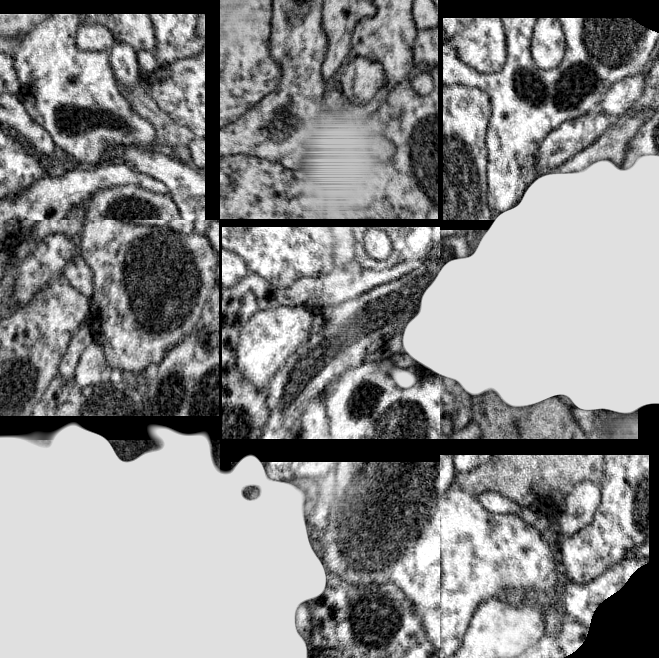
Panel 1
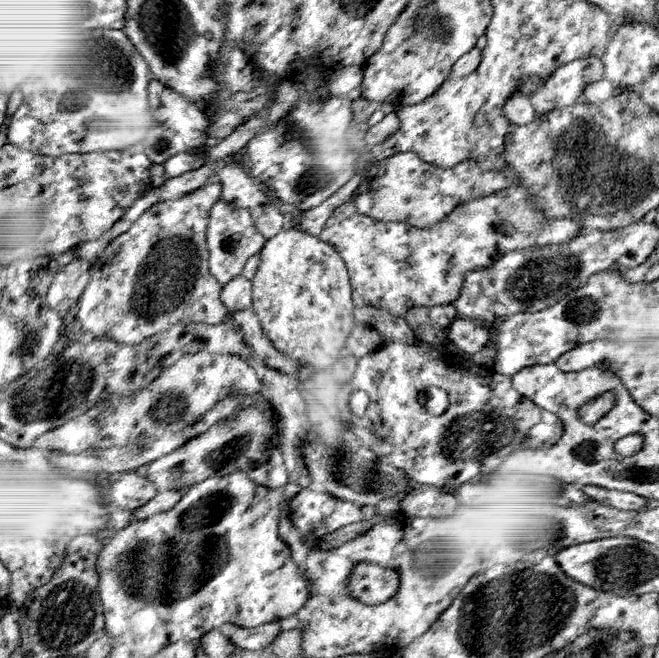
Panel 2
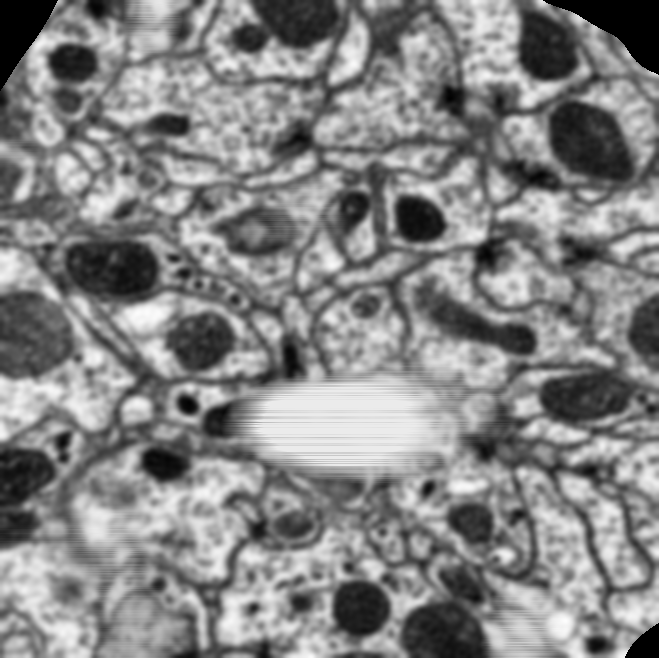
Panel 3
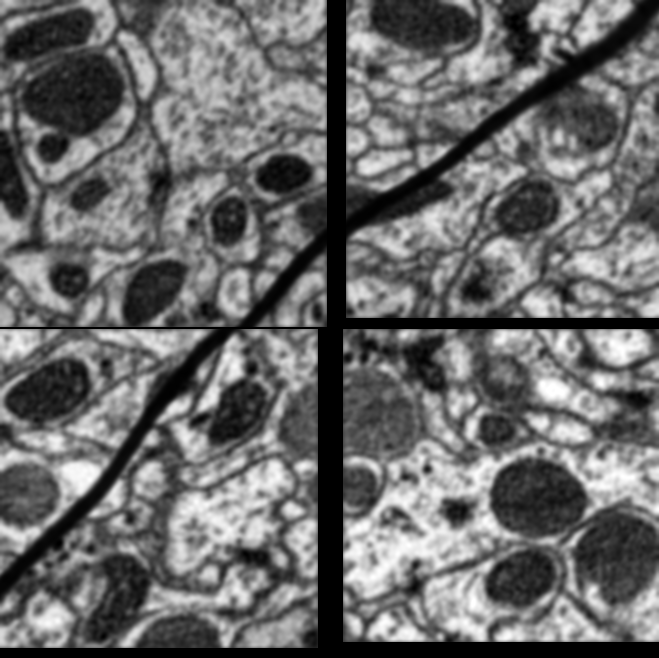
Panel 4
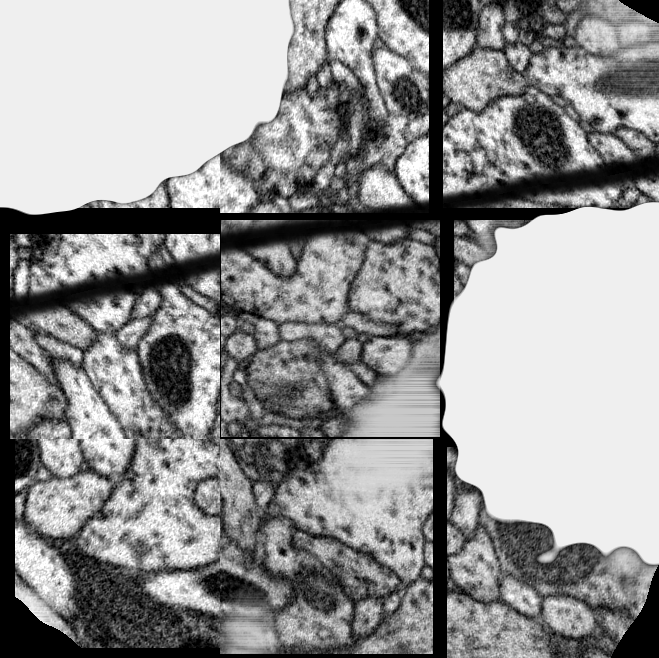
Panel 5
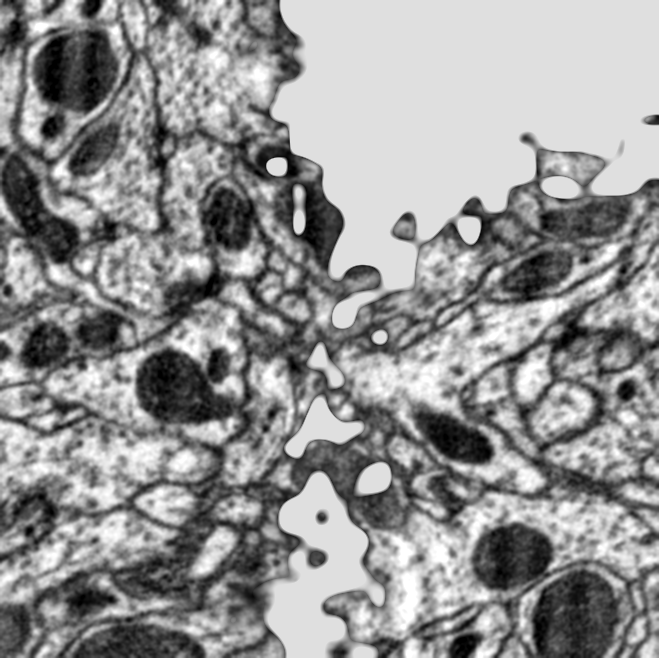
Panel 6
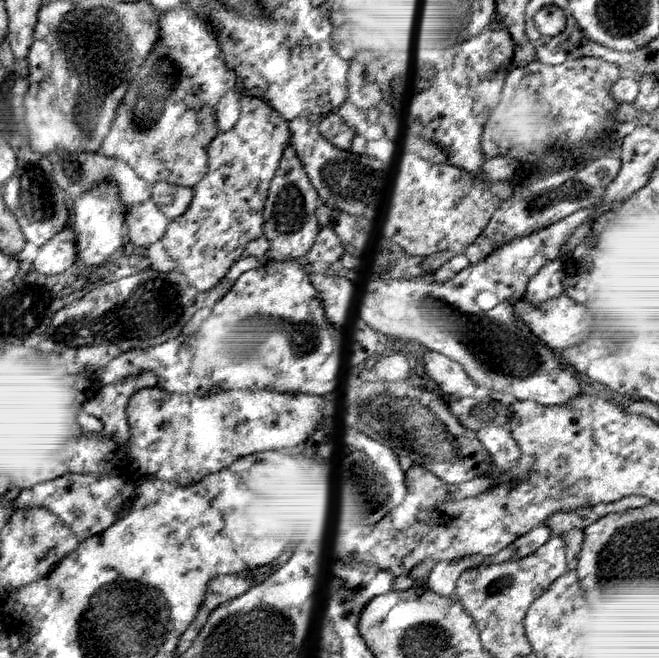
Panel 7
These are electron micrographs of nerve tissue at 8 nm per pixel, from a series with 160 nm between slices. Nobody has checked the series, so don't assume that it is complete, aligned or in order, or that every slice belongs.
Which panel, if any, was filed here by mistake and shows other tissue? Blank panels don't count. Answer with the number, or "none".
5

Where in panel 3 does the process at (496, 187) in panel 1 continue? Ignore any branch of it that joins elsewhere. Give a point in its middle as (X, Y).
(564, 594)

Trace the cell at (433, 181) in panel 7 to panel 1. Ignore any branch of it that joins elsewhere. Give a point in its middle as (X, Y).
(276, 131)

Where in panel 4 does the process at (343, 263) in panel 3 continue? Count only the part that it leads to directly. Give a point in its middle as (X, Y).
(234, 296)

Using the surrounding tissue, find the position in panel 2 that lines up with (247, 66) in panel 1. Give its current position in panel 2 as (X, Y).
(438, 203)

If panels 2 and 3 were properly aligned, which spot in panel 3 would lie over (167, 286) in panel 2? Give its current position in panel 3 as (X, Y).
(248, 253)

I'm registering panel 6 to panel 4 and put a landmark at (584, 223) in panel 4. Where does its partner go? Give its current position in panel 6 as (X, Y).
(592, 290)

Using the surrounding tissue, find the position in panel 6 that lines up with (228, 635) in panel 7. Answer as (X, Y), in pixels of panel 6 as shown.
(106, 655)

